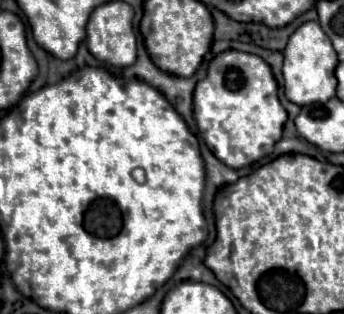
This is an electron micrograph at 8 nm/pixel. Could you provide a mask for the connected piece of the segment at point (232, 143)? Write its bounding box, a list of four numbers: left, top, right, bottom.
[194,50,288,168]

